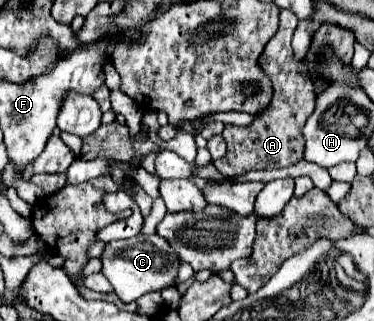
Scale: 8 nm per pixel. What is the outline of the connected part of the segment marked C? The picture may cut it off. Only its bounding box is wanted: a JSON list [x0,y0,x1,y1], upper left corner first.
[102,235,182,303]

